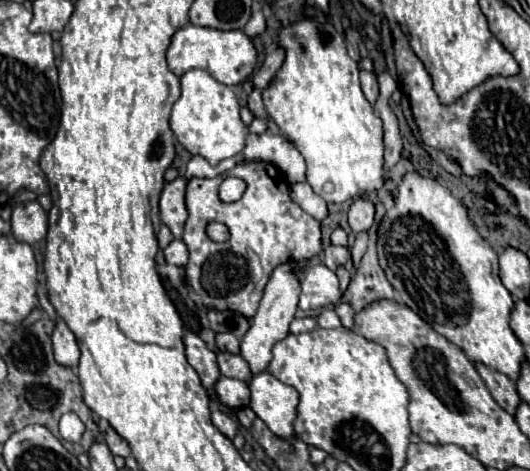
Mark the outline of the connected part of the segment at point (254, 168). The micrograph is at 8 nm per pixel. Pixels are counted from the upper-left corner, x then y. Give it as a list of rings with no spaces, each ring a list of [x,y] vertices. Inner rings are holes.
[[[245,160],[239,162],[235,168],[227,170],[225,174],[217,178],[191,178],[187,182],[187,220],[185,220],[185,232],[183,232],[183,242],[189,248],[189,262],[185,266],[185,284],[191,300],[205,310],[235,310],[241,312],[247,318],[253,318],[259,306],[259,300],[263,296],[263,288],[271,276],[271,272],[285,262],[293,262],[293,272],[299,272],[309,264],[313,258],[317,258],[323,252],[323,242],[321,242],[321,224],[311,218],[307,212],[301,210],[299,204],[291,200],[291,190],[285,174],[269,162],[259,162],[259,160]],[[227,176],[243,178],[247,188],[243,196],[237,202],[223,202],[219,198],[219,186]],[[209,222],[223,222],[229,230],[229,240],[227,242],[213,242],[207,236],[207,224]]]

